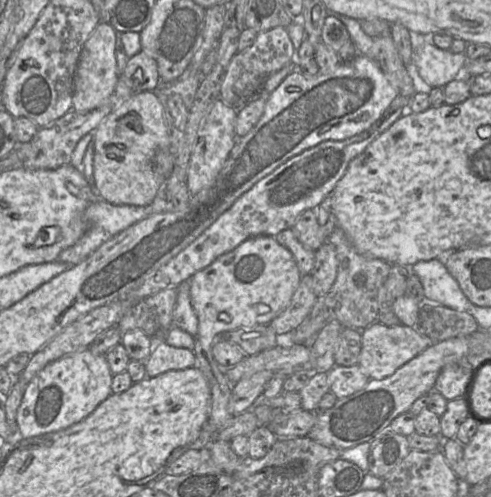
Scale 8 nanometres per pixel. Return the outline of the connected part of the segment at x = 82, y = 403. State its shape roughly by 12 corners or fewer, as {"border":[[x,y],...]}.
{"border":[[89,348],[27,384],[19,435],[82,421],[112,394],[106,356]]}

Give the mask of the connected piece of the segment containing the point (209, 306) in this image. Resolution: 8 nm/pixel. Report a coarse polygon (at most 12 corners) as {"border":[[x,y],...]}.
{"border":[[274,237],[245,240],[187,280],[194,367],[211,424],[233,417],[215,336],[269,324],[301,277]]}

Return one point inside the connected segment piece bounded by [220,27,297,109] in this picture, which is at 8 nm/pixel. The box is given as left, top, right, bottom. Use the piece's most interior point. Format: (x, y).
(247, 71)

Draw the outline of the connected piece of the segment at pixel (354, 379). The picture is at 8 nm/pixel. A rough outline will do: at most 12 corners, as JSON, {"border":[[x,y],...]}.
{"border":[[359,365],[327,372],[337,398],[363,389],[369,379]]}

